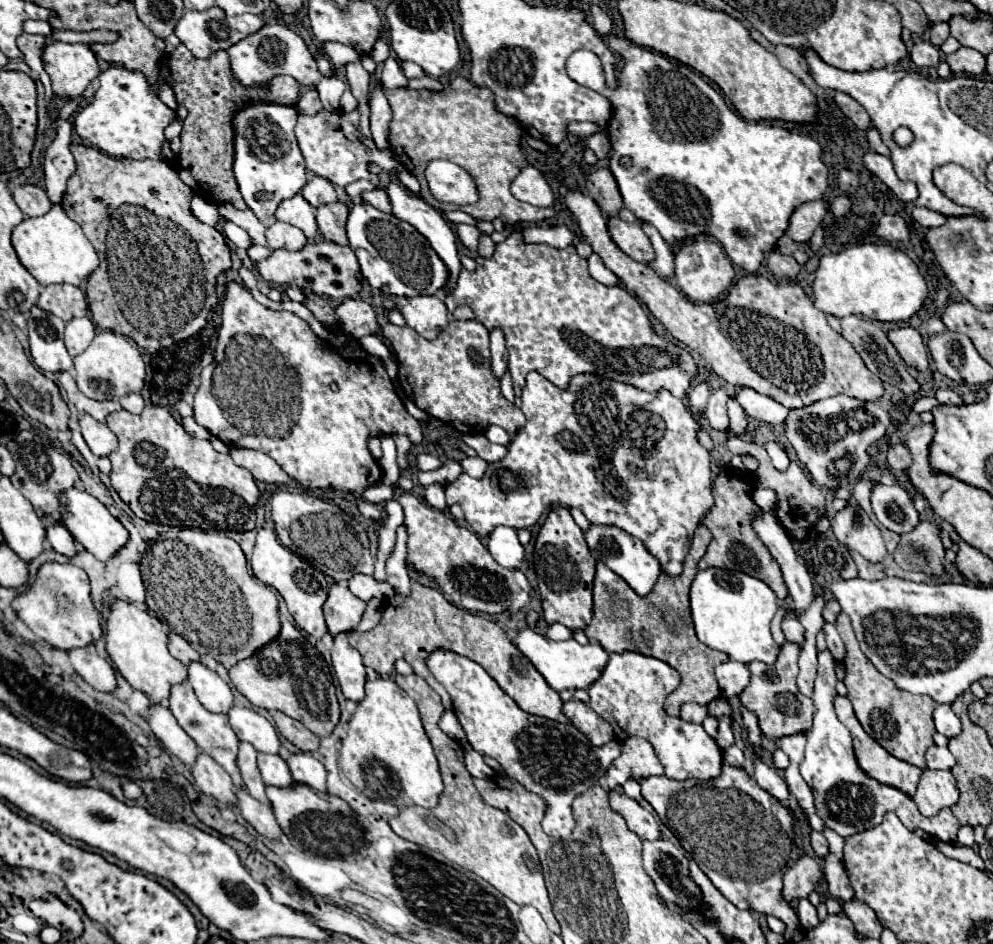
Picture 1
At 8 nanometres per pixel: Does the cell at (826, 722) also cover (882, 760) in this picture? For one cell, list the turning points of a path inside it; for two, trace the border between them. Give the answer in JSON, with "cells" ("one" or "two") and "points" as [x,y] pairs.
{"cells":"two","points":[[836,695],[834,709],[837,713],[837,718],[851,733],[855,756],[859,766],[871,778],[875,778],[881,784],[894,786],[905,793]]}

